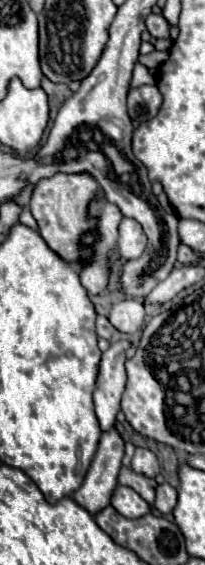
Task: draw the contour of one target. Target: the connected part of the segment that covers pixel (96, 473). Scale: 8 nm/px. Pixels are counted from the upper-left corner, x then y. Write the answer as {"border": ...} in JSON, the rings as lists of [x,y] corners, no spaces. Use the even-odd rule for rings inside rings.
{"border":[[[111,427],[109,431],[103,431],[99,449],[85,475],[85,481],[73,493],[73,499],[81,507],[85,507],[91,515],[95,515],[103,507],[107,507],[111,501],[113,489],[117,487],[119,469],[121,469],[123,445],[125,445],[125,441],[115,427]]]}

